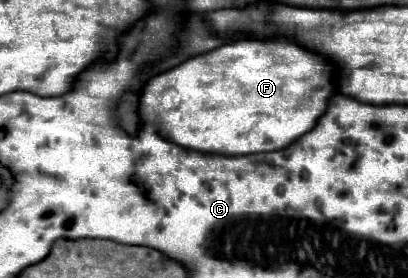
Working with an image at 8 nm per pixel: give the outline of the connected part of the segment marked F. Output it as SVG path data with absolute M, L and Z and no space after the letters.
M282 38L264 40L264 42L260 42L260 40L236 40L236 42L230 42L230 44L222 44L222 46L210 50L206 54L192 56L186 62L152 76L146 82L146 86L142 88L142 96L140 96L140 102L138 102L138 118L140 118L140 124L144 128L146 126L154 128L162 138L170 140L172 144L176 144L184 150L196 150L200 154L222 154L222 156L246 156L246 154L256 154L256 152L274 152L274 150L286 148L300 134L306 134L316 124L318 116L322 116L322 112L326 110L326 100L336 92L334 84L332 84L332 70L334 68L330 66L330 62L322 60L318 54L302 50L302 46L296 46L296 44L282 40Z

